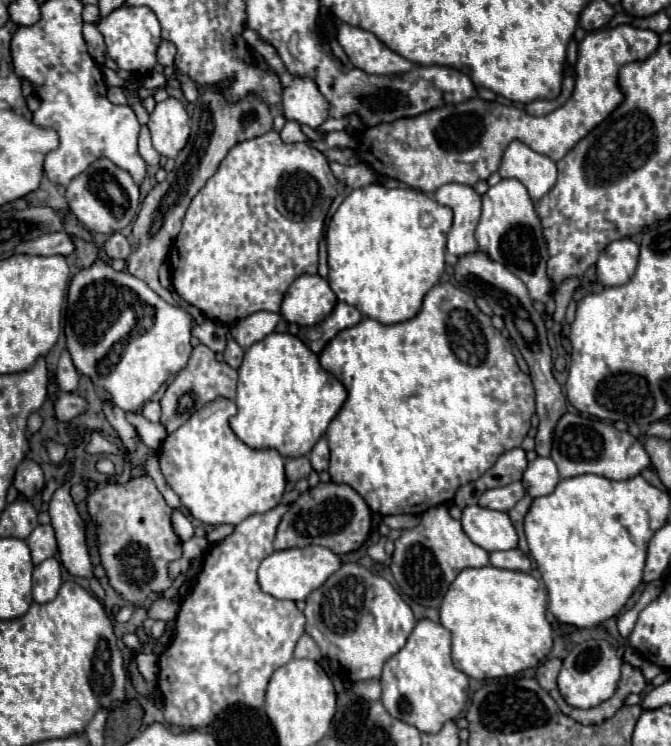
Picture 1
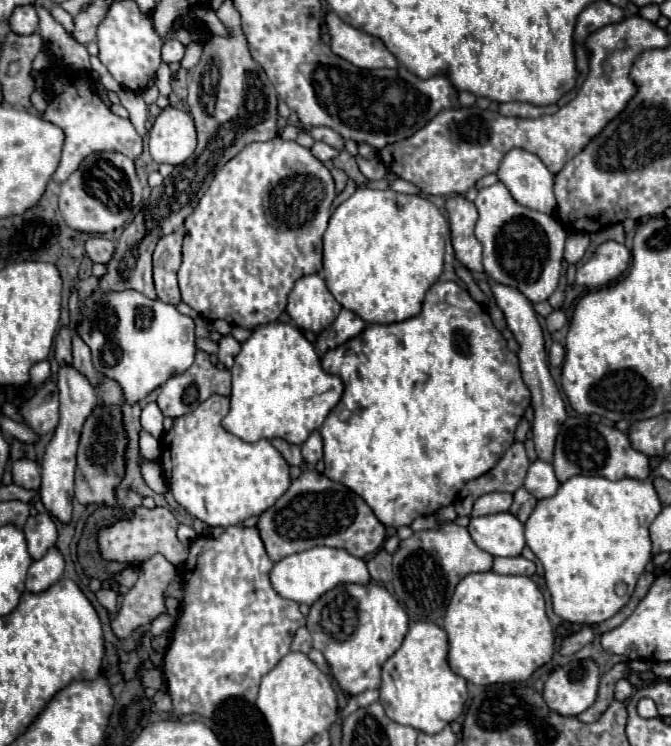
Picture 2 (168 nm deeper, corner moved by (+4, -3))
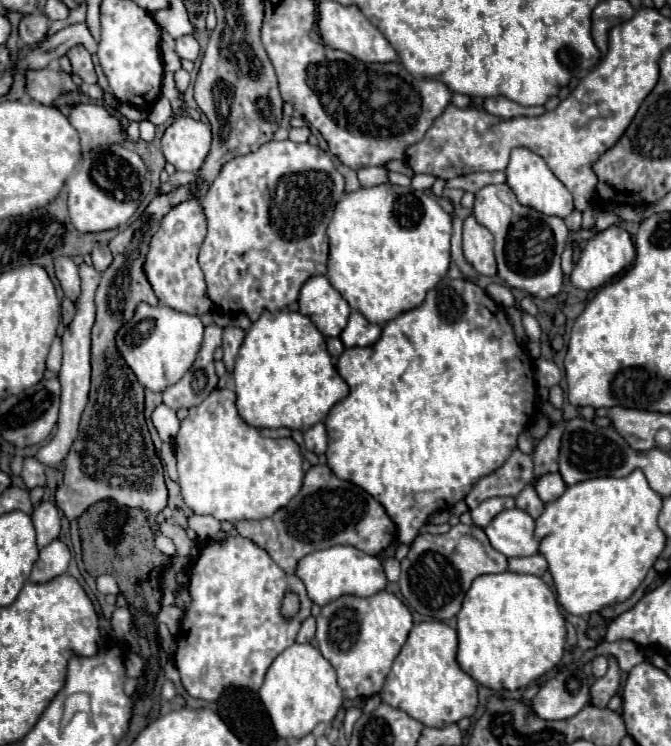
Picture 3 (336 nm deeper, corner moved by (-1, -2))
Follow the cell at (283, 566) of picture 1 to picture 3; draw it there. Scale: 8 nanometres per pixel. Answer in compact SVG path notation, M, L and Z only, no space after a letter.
M332 546L326 550L310 552L298 562L296 576L304 582L308 598L318 606L340 598L340 594L368 596L380 592L386 586L386 576L380 560L376 556L364 554L362 550L356 550L354 546Z

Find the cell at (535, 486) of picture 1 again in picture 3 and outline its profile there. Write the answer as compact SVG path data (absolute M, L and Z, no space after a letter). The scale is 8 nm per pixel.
M554 472L554 474L544 474L544 476L536 478L534 490L542 502L552 502L566 490L566 484L564 484L562 476L558 472Z

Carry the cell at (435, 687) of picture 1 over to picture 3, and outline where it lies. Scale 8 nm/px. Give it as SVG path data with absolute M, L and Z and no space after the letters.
M438 620L416 624L400 654L396 656L386 684L380 692L380 700L406 712L410 718L422 722L428 728L444 728L462 718L474 714L478 706L476 682L464 674L456 662L456 630Z

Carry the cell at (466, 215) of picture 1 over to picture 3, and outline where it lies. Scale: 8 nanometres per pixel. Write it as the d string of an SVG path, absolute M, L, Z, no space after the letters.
M474 214L464 220L464 256L466 260L486 276L496 276L496 260L494 260L494 240L492 234L478 224Z

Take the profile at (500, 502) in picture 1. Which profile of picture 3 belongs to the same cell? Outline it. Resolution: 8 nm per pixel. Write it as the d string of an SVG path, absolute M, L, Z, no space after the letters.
M498 496L498 498L488 498L484 500L478 508L474 508L470 514L472 514L472 520L476 526L486 526L496 514L500 514L502 510L508 510L514 506L514 498L510 496Z

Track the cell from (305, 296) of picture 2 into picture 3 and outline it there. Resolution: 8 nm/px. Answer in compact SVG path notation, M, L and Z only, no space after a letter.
M326 276L310 278L300 290L300 314L308 316L324 336L338 336L344 330L350 306Z

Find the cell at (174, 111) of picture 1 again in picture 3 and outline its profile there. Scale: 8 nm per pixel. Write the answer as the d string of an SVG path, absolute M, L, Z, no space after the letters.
M188 114L178 116L164 132L160 144L166 162L174 164L176 170L194 172L202 166L210 150L212 134L210 126L194 120Z

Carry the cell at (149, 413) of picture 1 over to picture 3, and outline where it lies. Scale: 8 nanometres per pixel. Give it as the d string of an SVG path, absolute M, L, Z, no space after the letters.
M160 404L154 408L152 412L152 422L160 434L160 438L164 442L172 442L176 432L178 432L178 418L176 418L176 412L172 408L168 408L166 404Z

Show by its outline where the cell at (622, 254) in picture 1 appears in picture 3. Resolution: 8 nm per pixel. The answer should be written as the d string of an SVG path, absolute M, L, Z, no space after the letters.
M610 226L608 230L600 232L596 238L588 240L586 248L580 252L580 260L572 270L570 282L582 290L596 290L606 282L610 282L614 276L618 276L622 270L626 270L634 262L634 258L636 258L636 250L630 234L620 226Z

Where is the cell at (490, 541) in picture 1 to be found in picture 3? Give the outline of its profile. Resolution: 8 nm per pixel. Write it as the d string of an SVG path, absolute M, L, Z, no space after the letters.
M520 508L500 512L484 528L492 548L504 556L534 556L538 540L534 538L534 518Z

